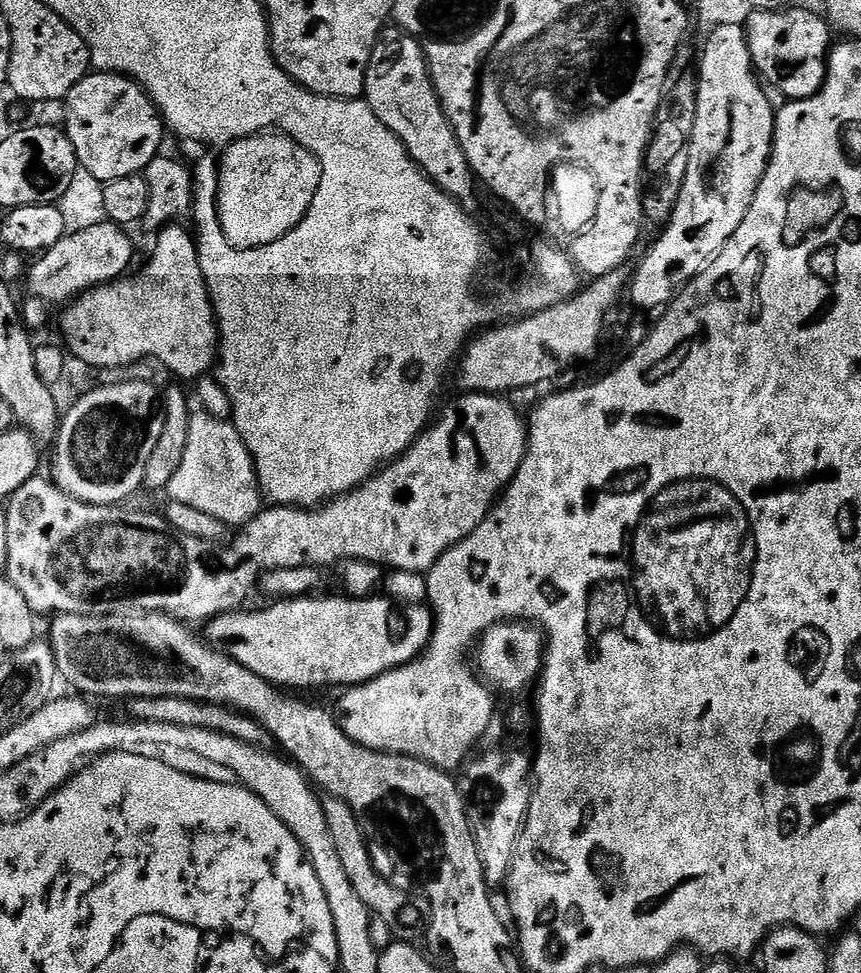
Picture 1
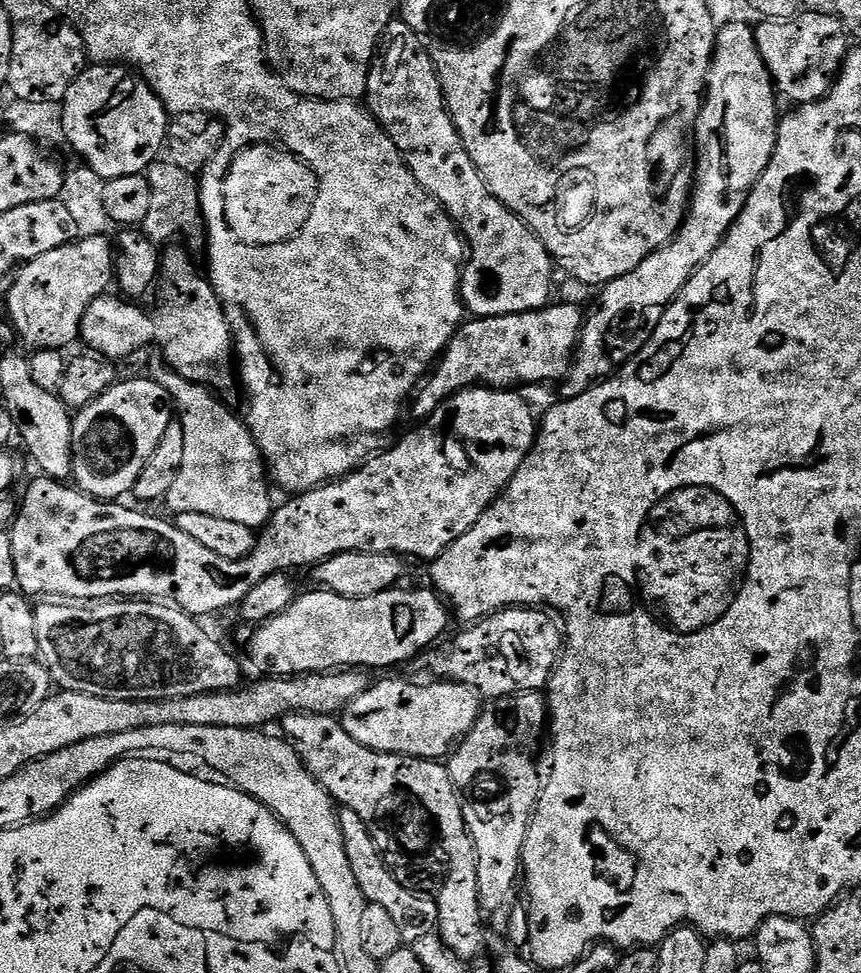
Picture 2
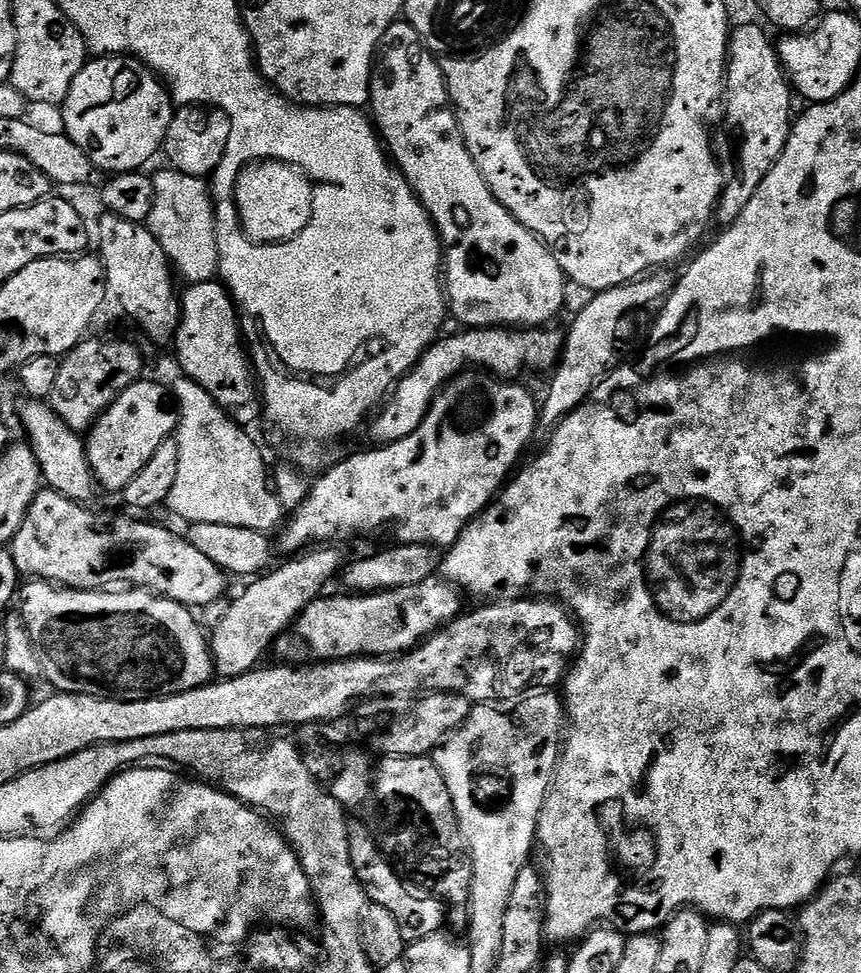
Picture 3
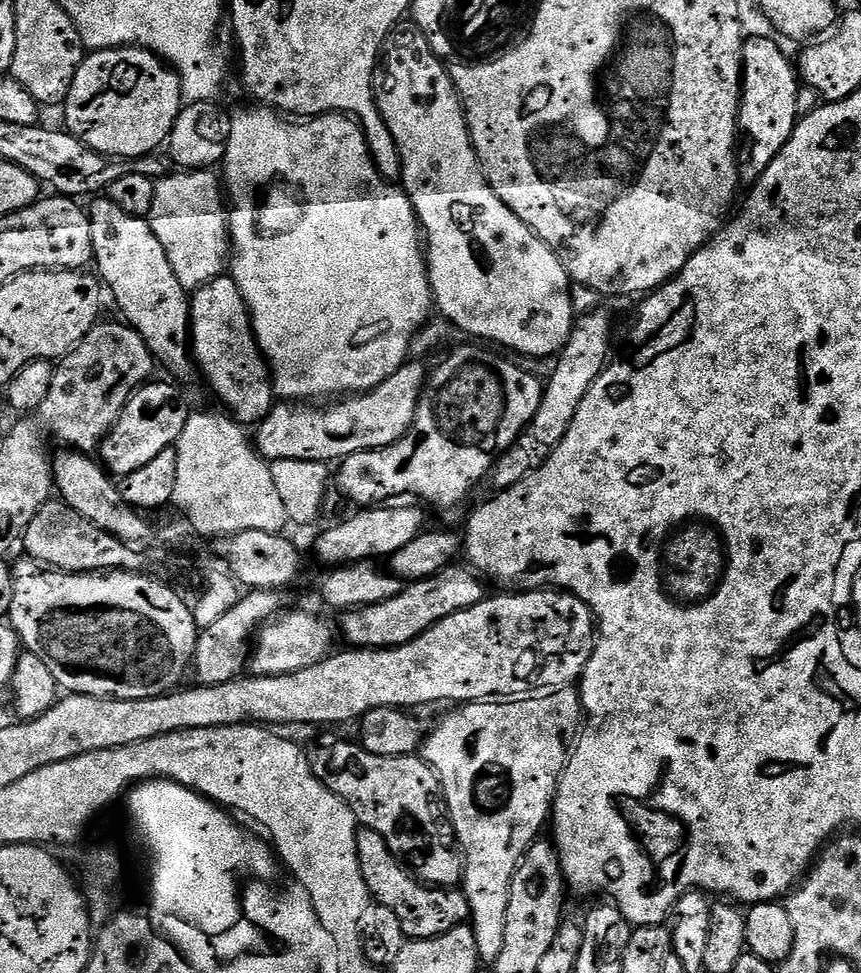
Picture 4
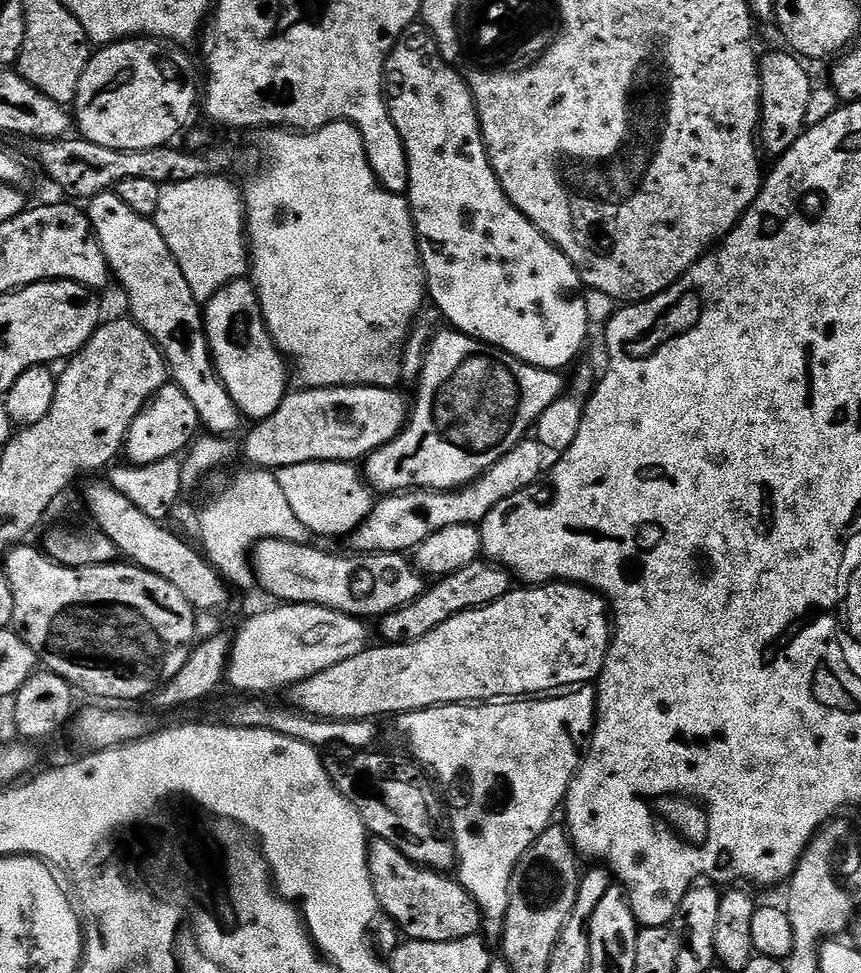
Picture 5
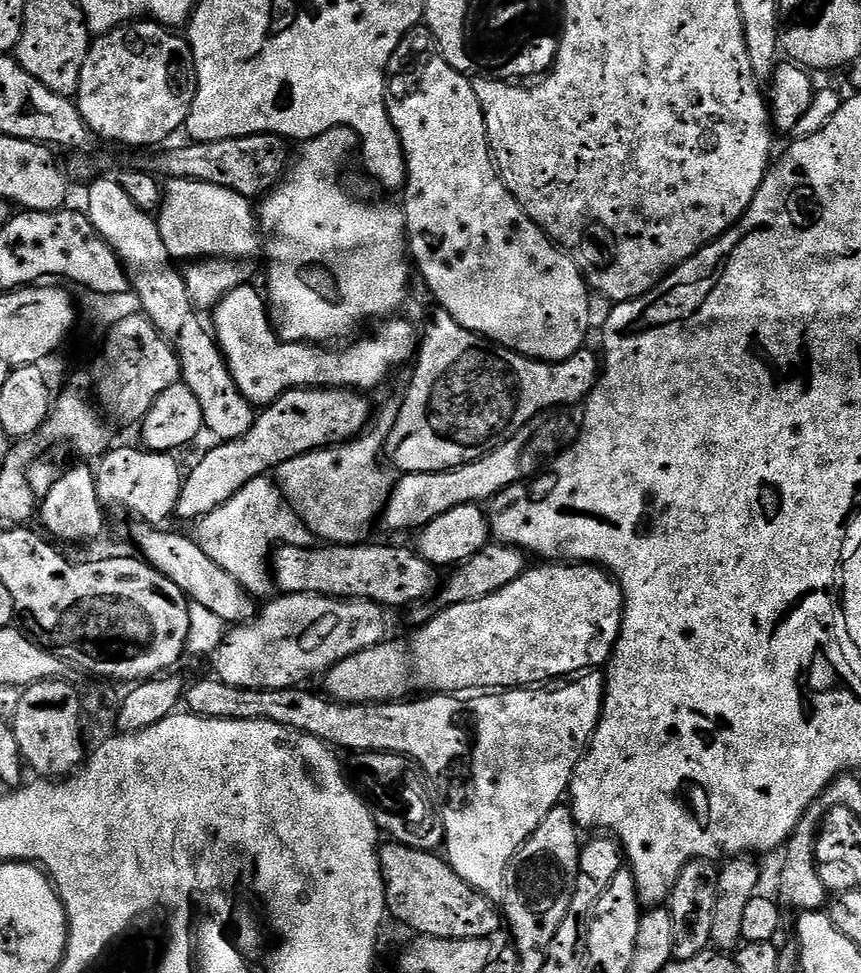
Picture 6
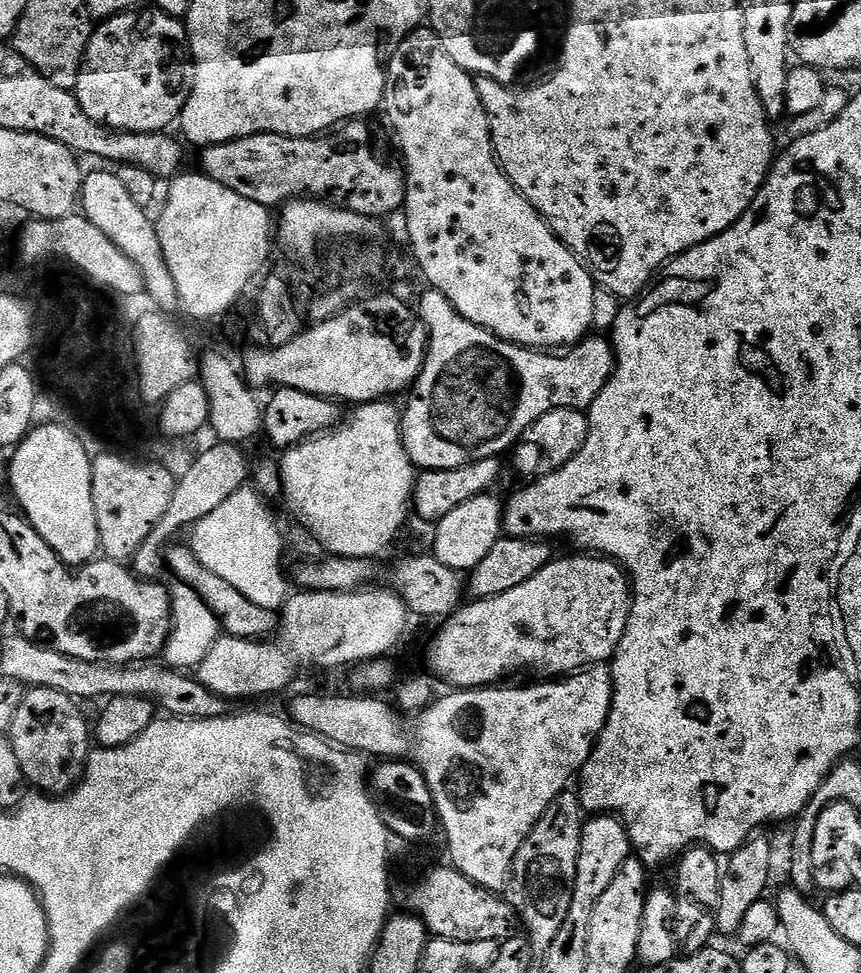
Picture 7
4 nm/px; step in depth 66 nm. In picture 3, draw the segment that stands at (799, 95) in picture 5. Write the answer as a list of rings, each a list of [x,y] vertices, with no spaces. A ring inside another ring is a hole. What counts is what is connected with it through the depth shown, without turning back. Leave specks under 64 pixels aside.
[[[738,24],[733,27],[728,37],[728,70],[726,73],[726,120],[734,131],[740,135],[740,145],[736,148],[736,165],[727,177],[724,193],[720,195],[720,203],[716,206],[715,219],[727,226],[736,221],[746,210],[750,198],[758,190],[758,186],[766,178],[766,174],[778,162],[782,150],[792,132],[794,112],[792,116],[792,96],[794,89],[788,82],[784,67],[780,64],[780,54],[774,40],[764,33],[759,24]]]

